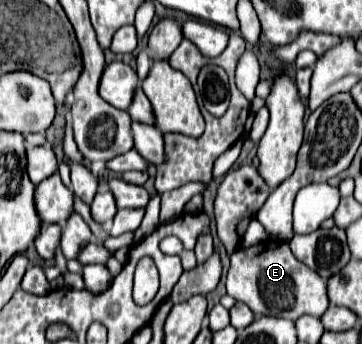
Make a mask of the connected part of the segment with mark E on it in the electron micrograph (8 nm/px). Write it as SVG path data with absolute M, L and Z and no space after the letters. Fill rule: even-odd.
M266 239L252 247L240 247L230 257L226 289L230 297L246 303L256 317L272 315L296 321L302 315L322 317L330 307L326 281L292 255L288 241Z

